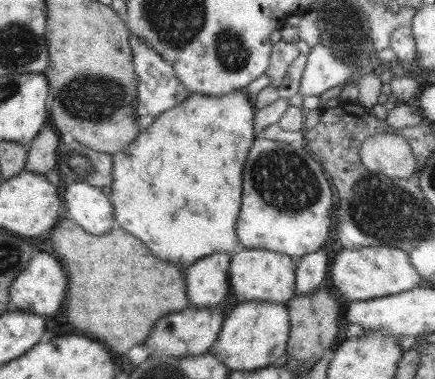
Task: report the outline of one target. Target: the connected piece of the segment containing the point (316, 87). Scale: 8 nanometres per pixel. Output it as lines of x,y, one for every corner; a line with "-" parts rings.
324,45
310,49
299,86
302,96
319,96
327,89
353,81
359,75
358,65
347,65

